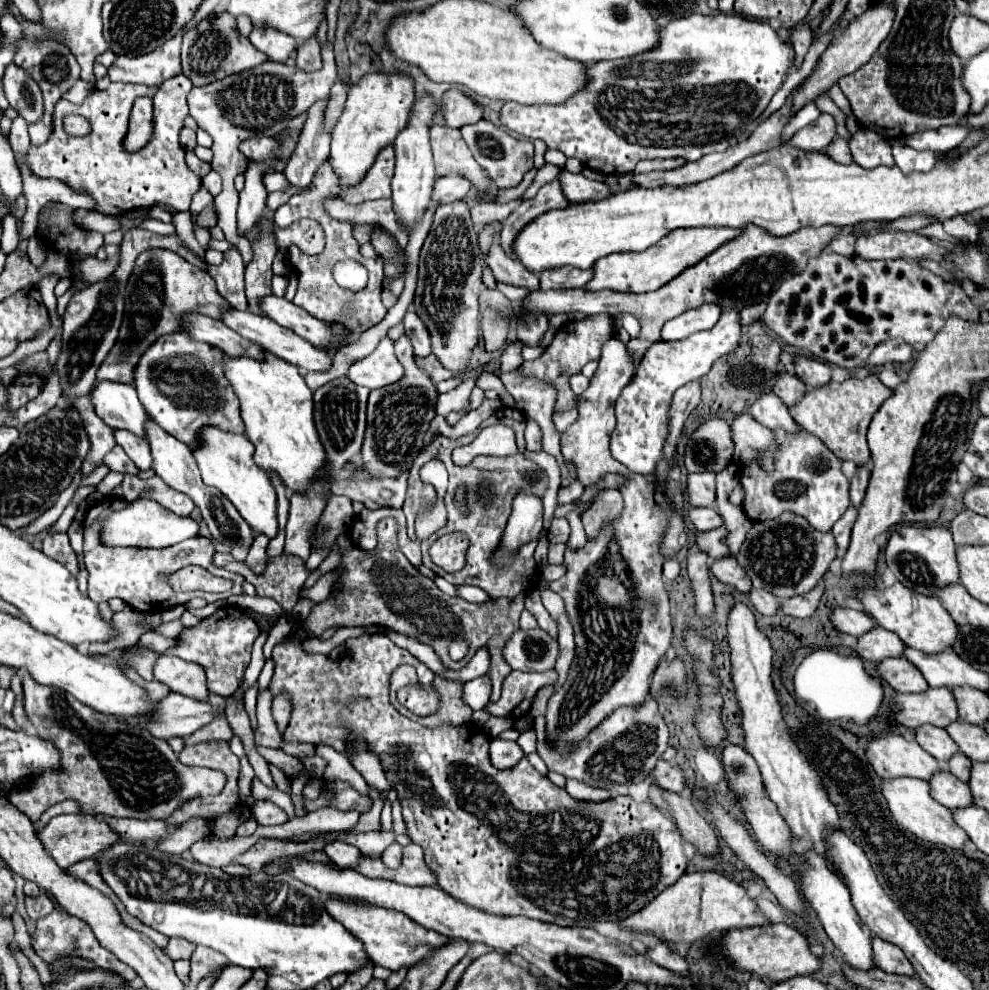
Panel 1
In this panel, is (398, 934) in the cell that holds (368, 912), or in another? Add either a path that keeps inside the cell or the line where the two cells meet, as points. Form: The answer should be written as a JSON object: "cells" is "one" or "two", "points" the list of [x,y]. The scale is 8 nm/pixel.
{"cells":"one","points":[[396,935]]}

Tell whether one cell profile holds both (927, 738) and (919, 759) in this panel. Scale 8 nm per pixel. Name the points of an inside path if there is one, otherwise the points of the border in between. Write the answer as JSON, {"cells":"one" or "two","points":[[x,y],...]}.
{"cells":"two","points":[[913,737],[926,752],[934,756],[941,765],[946,766]]}

